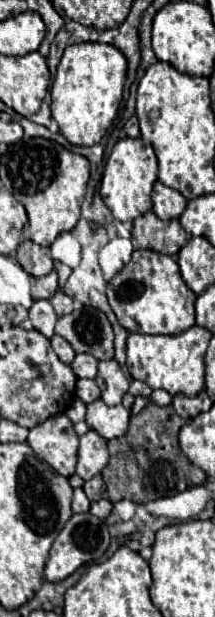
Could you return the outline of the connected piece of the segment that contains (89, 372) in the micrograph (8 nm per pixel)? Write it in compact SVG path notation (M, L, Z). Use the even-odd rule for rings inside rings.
M76 354L74 362L70 366L78 378L96 378L98 360L92 358L92 354Z

